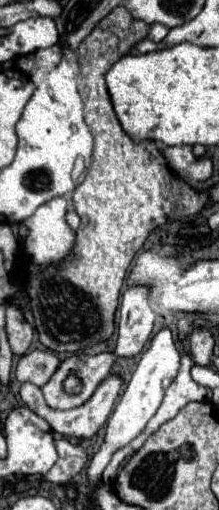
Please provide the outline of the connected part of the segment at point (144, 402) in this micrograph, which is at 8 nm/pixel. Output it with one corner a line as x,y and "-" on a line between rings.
162,328
150,342
150,346
144,350
144,354
140,356
140,362
130,378
130,384
128,388
124,390
120,402
116,404
114,412
110,414
108,418
108,428
106,428
106,440
104,444
100,446
100,452
94,454
92,462
90,462
90,468
88,468
88,480
90,482
96,482
102,474
102,470
106,468
106,464
110,462
112,454
118,450
118,448
124,448
128,442
132,442
142,430
144,426
148,424
148,420
156,414
162,398
164,398
164,392
174,382
176,374
178,374
178,368
180,368
180,355
176,346
166,342
166,334
172,334
170,328

